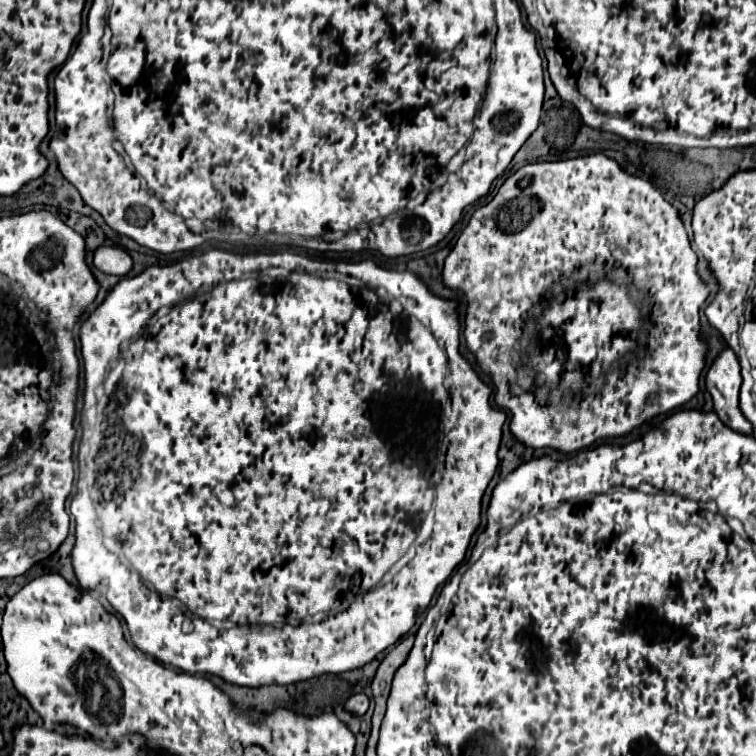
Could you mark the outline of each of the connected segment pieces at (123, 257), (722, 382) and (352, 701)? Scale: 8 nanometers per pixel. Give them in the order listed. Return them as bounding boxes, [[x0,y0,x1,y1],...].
[[92,245,132,277],[706,349,752,433],[344,695,370,715]]

